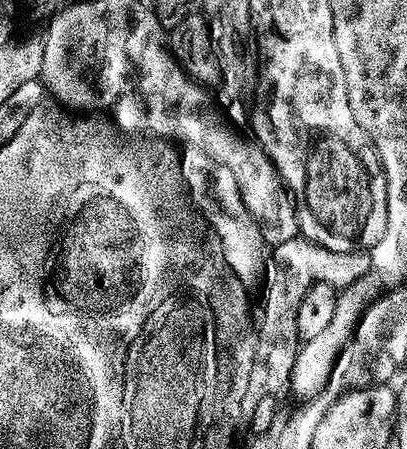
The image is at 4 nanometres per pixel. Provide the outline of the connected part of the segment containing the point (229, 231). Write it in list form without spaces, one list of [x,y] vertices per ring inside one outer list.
[[[189,148],[181,155],[180,173],[191,205],[193,202],[218,240],[219,259],[231,270],[244,291],[257,291],[263,285],[268,245],[262,238],[261,228],[242,202],[234,174],[208,155]]]

